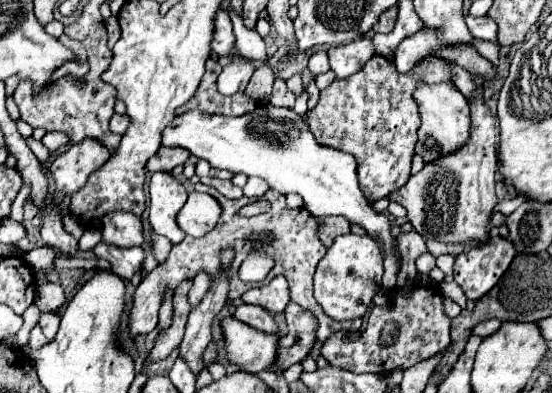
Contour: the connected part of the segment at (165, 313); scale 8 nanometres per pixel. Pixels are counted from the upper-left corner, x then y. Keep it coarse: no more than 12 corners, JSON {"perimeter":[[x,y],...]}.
{"perimeter":[[168,292],[162,308],[158,328],[170,326],[172,318],[172,294]]}

